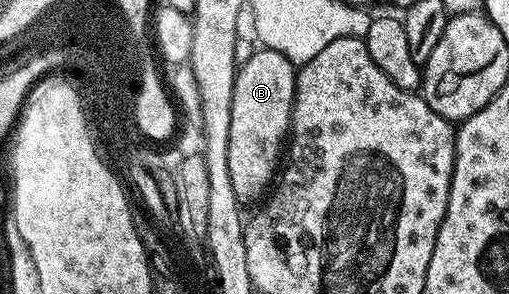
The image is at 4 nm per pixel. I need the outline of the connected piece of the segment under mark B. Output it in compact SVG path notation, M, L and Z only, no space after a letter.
M260 47L257 50L245 61L243 58L236 70L230 103L230 131L226 138L230 183L240 203L258 201L273 184L278 173L276 160L282 157L282 146L290 127L292 99L296 93L298 69L294 62L273 49Z

